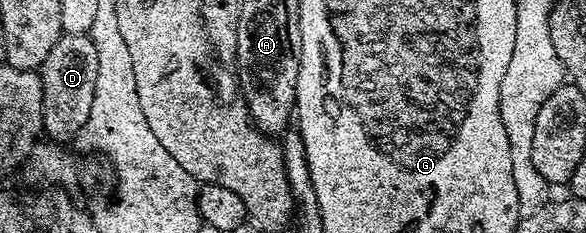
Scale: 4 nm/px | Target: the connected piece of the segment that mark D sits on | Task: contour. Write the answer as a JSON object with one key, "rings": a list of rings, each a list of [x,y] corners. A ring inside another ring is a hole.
{"rings":[[[67,33],[56,43],[56,47],[52,47],[52,51],[48,51],[40,76],[44,91],[42,127],[51,142],[73,142],[84,123],[88,123],[88,115],[92,115],[92,99],[96,95],[96,71],[99,67],[96,43],[85,33]]]}

